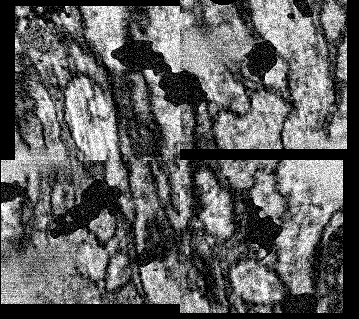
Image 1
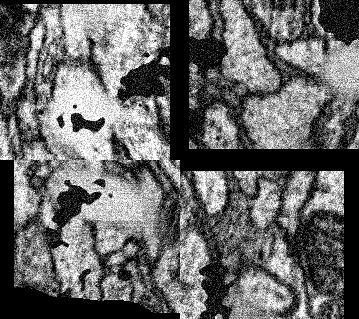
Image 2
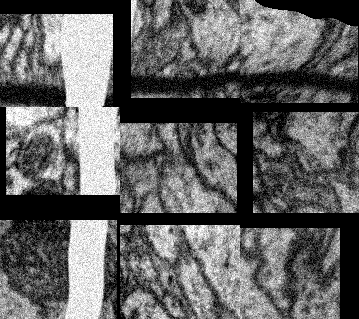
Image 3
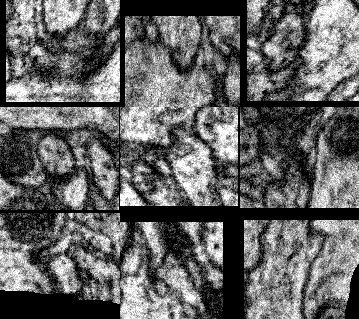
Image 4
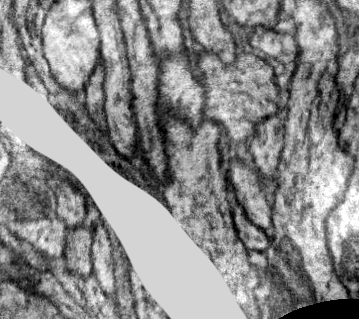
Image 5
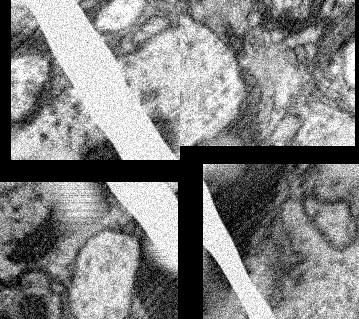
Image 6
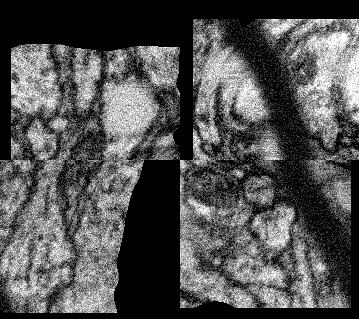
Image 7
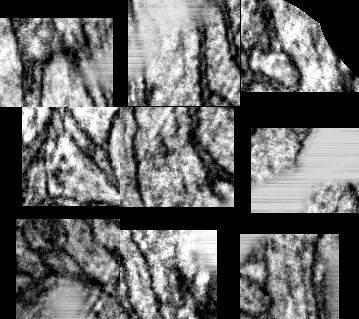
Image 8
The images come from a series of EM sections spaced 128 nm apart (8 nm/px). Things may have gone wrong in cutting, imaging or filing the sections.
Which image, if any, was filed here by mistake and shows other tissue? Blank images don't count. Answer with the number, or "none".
6

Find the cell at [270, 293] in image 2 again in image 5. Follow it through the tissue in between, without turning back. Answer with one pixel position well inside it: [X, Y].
[253, 238]

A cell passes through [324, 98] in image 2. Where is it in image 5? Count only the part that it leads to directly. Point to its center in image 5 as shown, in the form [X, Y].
[242, 93]

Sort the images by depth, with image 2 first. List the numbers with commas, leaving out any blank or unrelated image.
2, 1, 8, 5, 7, 4, 3

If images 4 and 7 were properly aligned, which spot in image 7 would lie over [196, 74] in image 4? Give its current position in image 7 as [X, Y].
[334, 142]

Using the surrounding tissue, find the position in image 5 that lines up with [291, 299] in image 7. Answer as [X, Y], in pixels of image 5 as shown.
[103, 308]

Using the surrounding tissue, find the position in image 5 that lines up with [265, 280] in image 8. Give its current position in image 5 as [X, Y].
[276, 231]

